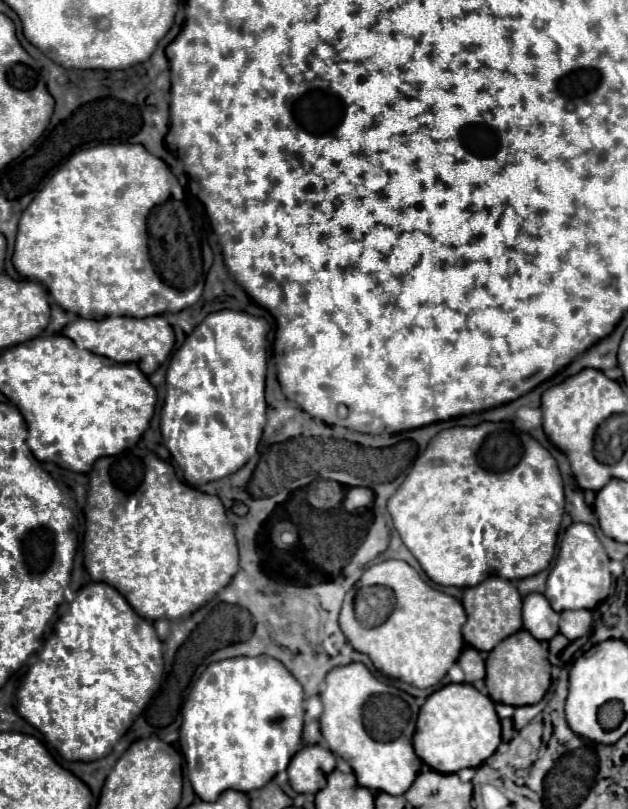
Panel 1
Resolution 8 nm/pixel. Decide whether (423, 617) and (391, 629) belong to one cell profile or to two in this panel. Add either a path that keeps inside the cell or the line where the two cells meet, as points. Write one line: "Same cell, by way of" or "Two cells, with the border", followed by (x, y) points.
Same cell, by way of (408, 625)

